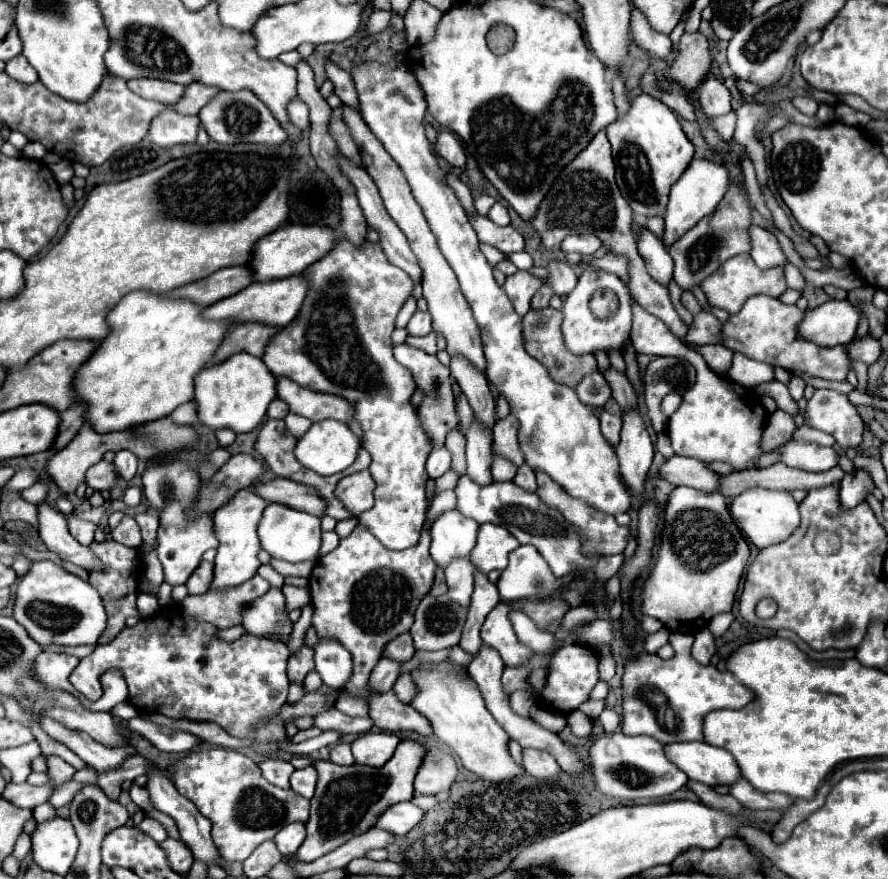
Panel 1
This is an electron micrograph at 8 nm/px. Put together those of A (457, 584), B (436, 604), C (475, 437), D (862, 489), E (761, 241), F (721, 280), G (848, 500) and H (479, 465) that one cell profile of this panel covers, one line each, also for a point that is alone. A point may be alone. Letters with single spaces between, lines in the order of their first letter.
A
B
C H
D G
E
F

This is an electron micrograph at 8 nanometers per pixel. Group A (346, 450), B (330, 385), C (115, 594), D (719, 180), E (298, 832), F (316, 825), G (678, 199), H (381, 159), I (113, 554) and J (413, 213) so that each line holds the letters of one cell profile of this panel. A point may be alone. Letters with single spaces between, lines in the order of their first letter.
A
B
C I
D G
E
F
H J

